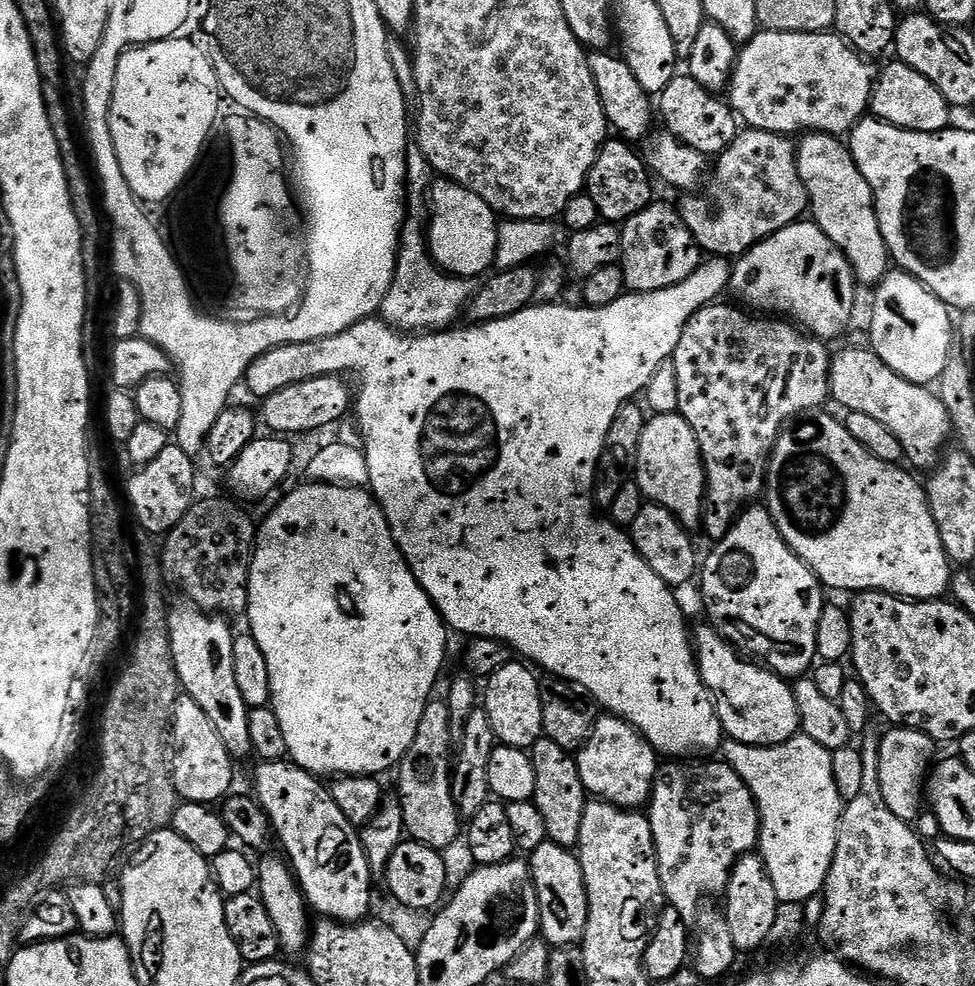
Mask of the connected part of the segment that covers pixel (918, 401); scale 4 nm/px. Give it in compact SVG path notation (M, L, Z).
M871 347L844 348L840 353L835 353L832 356L832 368L828 371L828 390L831 399L836 399L844 410L870 414L870 418L882 422L882 426L886 426L886 430L898 438L907 463L912 463L913 469L931 469L932 448L942 447L948 436L950 440L953 435L952 419L931 387L902 378L890 370L890 366L886 366Z

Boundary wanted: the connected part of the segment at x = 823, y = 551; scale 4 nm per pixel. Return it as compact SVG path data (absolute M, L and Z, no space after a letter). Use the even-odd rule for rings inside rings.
M817 410L811 414L805 414L795 422L781 428L780 436L772 448L772 456L768 459L768 475L766 477L766 507L772 516L772 521L778 526L784 541L792 547L792 552L805 564L810 571L820 580L825 589L833 588L836 592L889 592L891 596L903 596L906 600L931 600L939 601L940 596L949 591L954 575L953 565L948 559L946 550L942 546L942 538L938 534L938 526L930 514L930 506L925 489L911 476L911 471L903 472L903 467L895 464L887 464L874 454L870 454L850 434L850 430L839 419L827 416L827 411Z

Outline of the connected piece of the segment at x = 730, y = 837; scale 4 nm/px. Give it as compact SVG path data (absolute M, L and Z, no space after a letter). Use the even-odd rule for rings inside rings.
M676 758L671 762L664 762L659 765L656 773L656 782L652 789L650 797L650 809L647 818L652 824L652 833L654 834L654 846L656 847L656 865L660 871L660 881L664 887L664 899L674 910L678 910L678 914L686 922L692 922L696 916L696 907L699 906L700 900L708 900L711 896L716 898L723 897L724 892L728 889L730 882L730 874L733 866L736 865L743 856L749 855L760 843L760 812L756 808L754 798L750 794L750 790L746 786L746 782L742 782L740 775L735 772L726 762L720 764L704 764L700 758Z

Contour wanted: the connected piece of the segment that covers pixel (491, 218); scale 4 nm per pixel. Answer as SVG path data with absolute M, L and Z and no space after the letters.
M447 178L433 179L430 185L432 217L426 220L428 252L445 272L465 278L480 278L496 263L498 216L478 194Z

